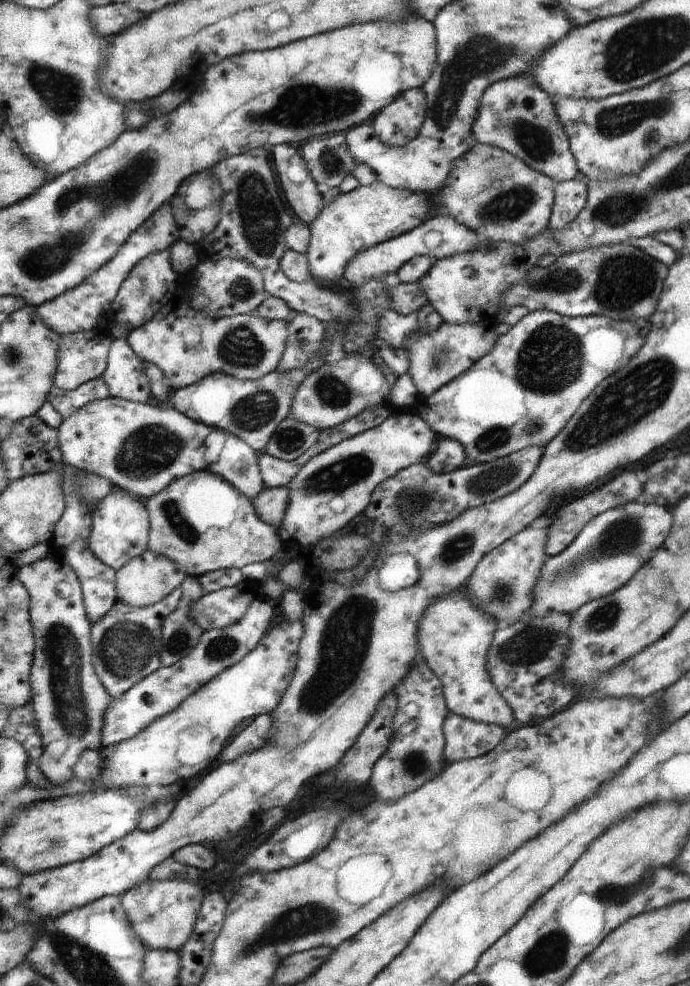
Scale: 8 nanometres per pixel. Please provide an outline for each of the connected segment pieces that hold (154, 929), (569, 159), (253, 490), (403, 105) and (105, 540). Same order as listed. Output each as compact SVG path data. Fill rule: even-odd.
M148 879L134 886L134 888L128 889L120 897L127 911L131 926L140 940L144 942L144 946L148 949L162 949L165 951L180 950L180 947L190 938L203 899L202 888L198 886L198 883L186 879L167 881L151 881Z
M528 73L496 81L484 91L473 133L478 143L508 151L556 184L572 180L578 174L568 135L555 111L555 98L545 93Z
M228 433L224 448L217 452L218 460L210 464L208 470L220 474L239 493L252 500L266 487L259 471L259 455L243 440Z
M422 87L408 89L375 113L370 123L383 143L406 146L423 125L426 103Z
M114 488L95 509L95 524L92 525L91 549L95 555L102 561L111 566L115 571L119 571L124 565L130 563L142 553L146 553L149 541L149 512L147 506L138 498L120 488Z

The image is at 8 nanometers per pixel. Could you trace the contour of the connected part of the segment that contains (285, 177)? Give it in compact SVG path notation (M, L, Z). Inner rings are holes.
M282 143L270 149L288 207L302 223L309 226L325 206L323 195L310 176L299 150Z

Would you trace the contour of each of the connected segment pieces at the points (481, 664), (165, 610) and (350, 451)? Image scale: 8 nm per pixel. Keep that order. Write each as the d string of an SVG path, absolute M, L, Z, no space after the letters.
M466 586L441 594L432 601L423 617L420 617L417 626L417 646L424 657L428 668L440 679L443 684L443 695L450 713L486 724L498 725L505 730L516 725L512 709L506 704L502 695L496 690L487 669L487 654L497 631L497 622L488 613L485 613L469 597Z
M182 587L149 607L137 607L117 600L115 606L91 626L94 643L94 670L112 699L124 696L127 690L161 667L161 628L164 619L179 605Z
M415 410L396 411L382 424L365 430L356 436L344 439L324 452L313 456L294 478L287 484L288 506L277 533L283 542L296 542L302 546L312 546L324 537L334 535L344 528L355 516L362 514L370 502L373 490L399 470L416 463L425 462L437 445L438 434Z

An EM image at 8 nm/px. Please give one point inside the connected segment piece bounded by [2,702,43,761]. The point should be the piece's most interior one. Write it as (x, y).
(22, 726)

